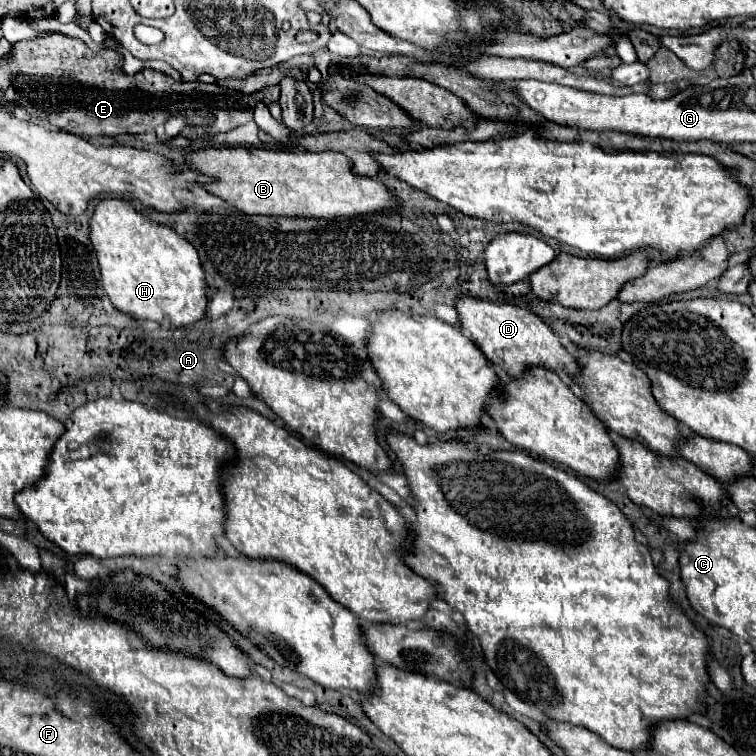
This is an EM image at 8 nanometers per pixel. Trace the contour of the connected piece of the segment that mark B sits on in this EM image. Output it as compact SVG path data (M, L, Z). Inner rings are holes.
M206 146L192 150L190 160L178 168L196 170L212 178L212 182L204 184L204 188L244 214L300 214L312 218L336 218L348 214L366 214L368 210L382 210L388 206L388 202L392 202L392 194L384 190L382 182L352 174L348 158L334 150L306 152Z

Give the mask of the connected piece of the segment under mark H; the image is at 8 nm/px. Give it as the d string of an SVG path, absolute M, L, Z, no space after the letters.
M110 198L94 208L90 242L96 248L104 290L120 312L154 322L162 322L168 316L174 328L190 326L204 318L208 298L200 258L196 248L172 228L152 222L126 200Z

